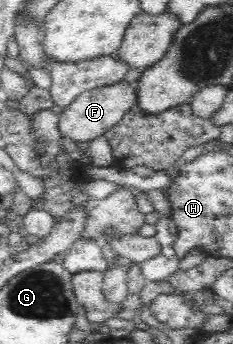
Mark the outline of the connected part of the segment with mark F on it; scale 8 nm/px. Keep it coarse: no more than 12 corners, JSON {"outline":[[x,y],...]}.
{"outline":[[136,83],[83,92],[59,114],[61,138],[106,135],[135,106]]}

